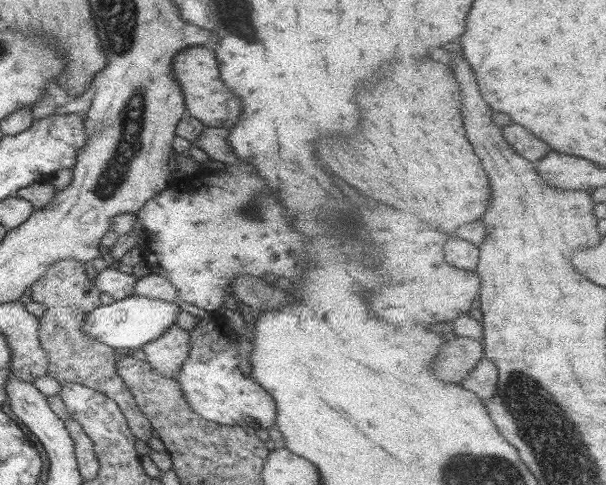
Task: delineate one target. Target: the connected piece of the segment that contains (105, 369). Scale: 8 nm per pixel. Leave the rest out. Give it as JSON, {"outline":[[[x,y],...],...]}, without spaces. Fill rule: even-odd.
{"outline":[[[73,259],[57,261],[31,285],[30,291],[32,302],[46,306],[46,311],[39,318],[38,335],[39,344],[48,358],[47,375],[60,384],[78,383],[106,395],[122,412],[132,436],[147,444],[152,438],[151,423],[137,408],[128,388],[118,377],[114,349],[98,343],[81,330],[86,314],[100,305],[99,291],[84,273],[84,264]]]}

